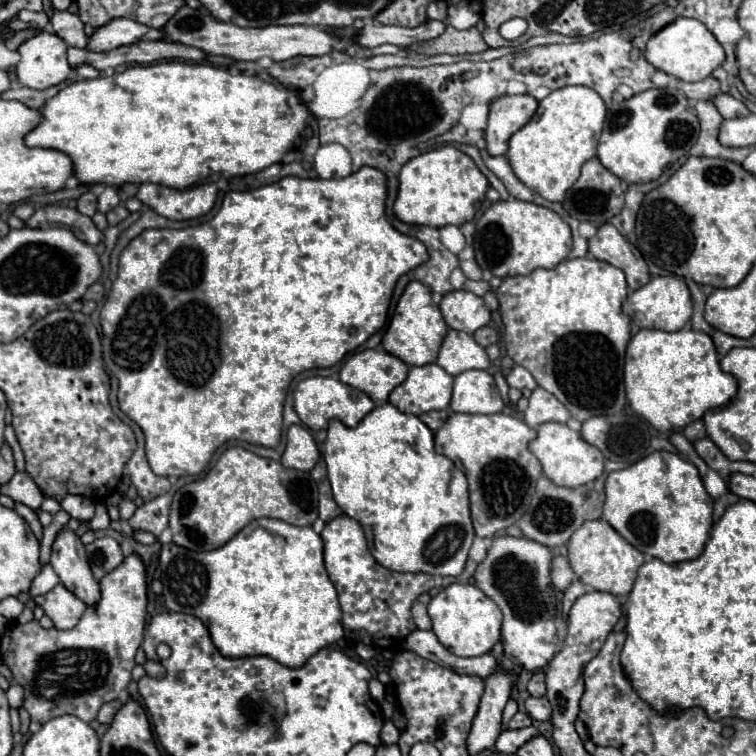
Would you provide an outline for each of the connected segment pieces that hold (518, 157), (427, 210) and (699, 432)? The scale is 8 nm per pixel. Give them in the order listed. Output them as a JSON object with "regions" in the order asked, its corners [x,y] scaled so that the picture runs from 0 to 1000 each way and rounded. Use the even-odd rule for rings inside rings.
{"regions":[[[[747,114],[731,119],[713,135],[705,156],[676,180],[671,209],[681,233],[729,267],[745,267],[747,254],[766,235],[771,214],[790,204],[795,169],[800,161],[800,135],[774,114]]],[[[599,193],[570,198],[544,209],[528,230],[528,257],[522,265],[522,286],[536,296],[552,299],[610,299],[626,291],[634,270],[642,265],[647,249],[644,235],[634,228],[628,214]]],[[[927,556],[909,561],[909,563],[903,566],[903,574],[906,574],[906,579],[909,579],[909,582],[914,582],[914,585],[919,585],[919,582],[925,582],[925,579],[933,579],[933,577],[935,577],[933,563],[930,563],[930,558],[927,558]]]]}

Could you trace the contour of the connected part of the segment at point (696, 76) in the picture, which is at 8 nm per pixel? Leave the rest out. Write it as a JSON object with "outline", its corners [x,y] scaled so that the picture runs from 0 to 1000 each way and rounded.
{"outline":[[[896,24],[893,29],[888,29],[877,40],[872,40],[872,45],[864,45],[858,50],[856,63],[853,63],[853,77],[869,93],[882,95],[898,106],[925,108],[935,101],[940,101],[940,95],[956,85],[959,66],[946,53],[946,48],[933,37],[930,29],[925,29],[919,24]]]}

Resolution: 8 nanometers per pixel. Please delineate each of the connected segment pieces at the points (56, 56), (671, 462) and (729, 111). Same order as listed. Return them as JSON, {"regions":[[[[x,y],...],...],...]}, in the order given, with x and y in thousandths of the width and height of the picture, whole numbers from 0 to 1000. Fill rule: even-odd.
{"regions":[[[[54,42],[25,63],[28,82],[20,95],[30,114],[60,119],[86,108],[94,95],[89,58],[70,42]]],[[[864,598],[832,619],[808,624],[800,638],[798,685],[845,730],[872,738],[882,746],[919,741],[930,730],[943,693],[943,659],[935,653],[925,622],[890,598]]],[[[948,124],[946,130],[940,130],[940,135],[946,138],[946,143],[951,146],[951,151],[956,156],[975,156],[975,153],[985,153],[991,151],[991,146],[985,143],[985,138],[964,124]]]]}

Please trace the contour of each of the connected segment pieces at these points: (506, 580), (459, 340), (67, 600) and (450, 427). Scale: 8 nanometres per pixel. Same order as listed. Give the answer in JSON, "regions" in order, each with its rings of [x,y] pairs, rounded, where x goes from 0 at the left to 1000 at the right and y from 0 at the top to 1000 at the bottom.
{"regions":[[[[657,709],[644,738],[628,754],[628,772],[663,804],[665,833],[663,847],[668,868],[681,870],[694,886],[721,884],[737,862],[737,841],[731,825],[734,788],[726,765],[731,730],[697,712]]],[[[604,437],[591,439],[575,479],[597,497],[604,497],[623,487],[631,487],[631,489],[647,487],[647,474],[642,460],[634,458],[623,442],[604,439]]],[[[75,772],[67,783],[44,794],[60,807],[60,812],[73,823],[73,831],[78,833],[97,831],[115,804],[115,799],[99,791],[99,786],[94,786],[83,772]]],[[[597,545],[591,558],[575,571],[575,598],[591,603],[602,611],[604,619],[610,619],[620,638],[620,659],[623,659],[623,688],[631,709],[649,712],[655,704],[673,698],[681,693],[702,667],[702,656],[708,651],[708,640],[716,630],[716,614],[713,608],[700,598],[697,587],[705,582],[710,571],[697,563],[689,553],[676,548],[604,548]]]]}

